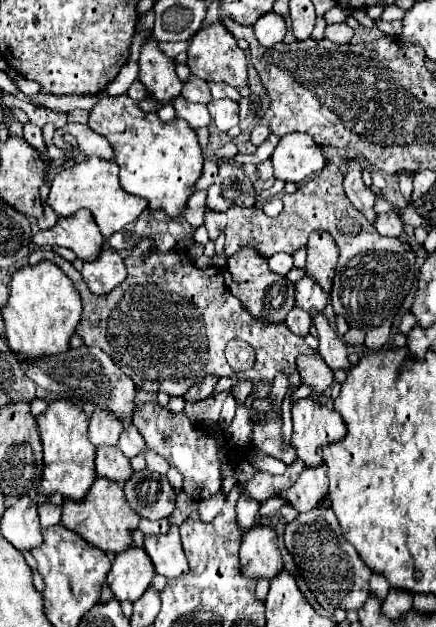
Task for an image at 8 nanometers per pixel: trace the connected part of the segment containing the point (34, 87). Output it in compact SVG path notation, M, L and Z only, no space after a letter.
M11 78L11 82L13 82L23 94L27 94L27 96L31 96L31 94L39 94L39 92L41 92L39 84L35 84L35 82L27 80L27 78Z

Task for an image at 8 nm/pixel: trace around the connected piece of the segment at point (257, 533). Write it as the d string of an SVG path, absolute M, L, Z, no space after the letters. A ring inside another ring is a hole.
M255 526L243 534L241 540L241 572L253 580L271 580L281 572L283 560L277 548L277 534L267 526Z

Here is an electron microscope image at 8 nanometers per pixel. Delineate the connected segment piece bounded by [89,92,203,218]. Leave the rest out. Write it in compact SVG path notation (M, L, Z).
M99 92L97 98L99 102L91 110L89 126L111 142L117 158L115 162L121 168L121 188L145 198L149 210L163 210L169 218L181 218L203 166L203 154L195 132L183 120L165 124L155 112L139 110L135 100L127 94L111 98L105 92Z

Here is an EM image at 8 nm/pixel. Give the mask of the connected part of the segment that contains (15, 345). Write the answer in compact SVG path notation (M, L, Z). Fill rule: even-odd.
M53 262L25 266L13 274L9 288L11 298L1 310L5 320L5 340L9 348L17 356L23 356L25 362L37 360L39 356L67 352L69 340L81 320L81 300L61 268L57 268Z

